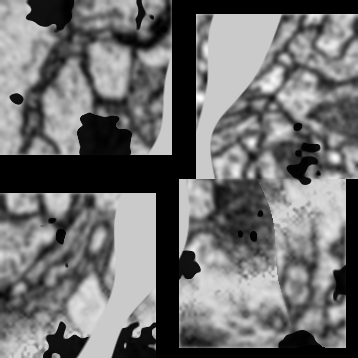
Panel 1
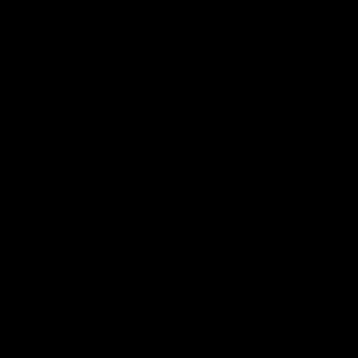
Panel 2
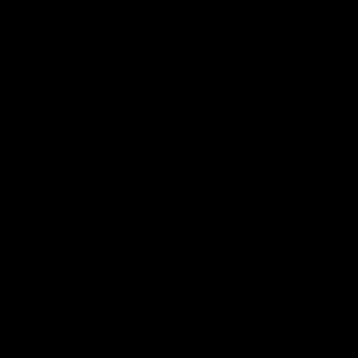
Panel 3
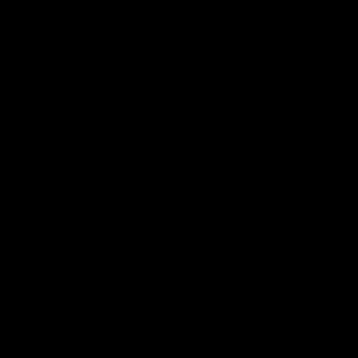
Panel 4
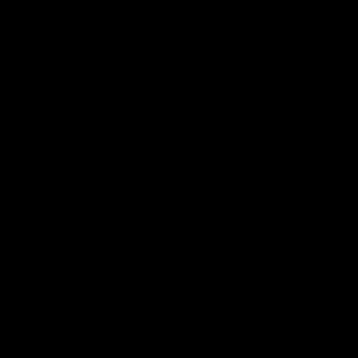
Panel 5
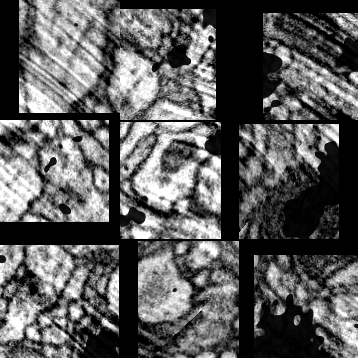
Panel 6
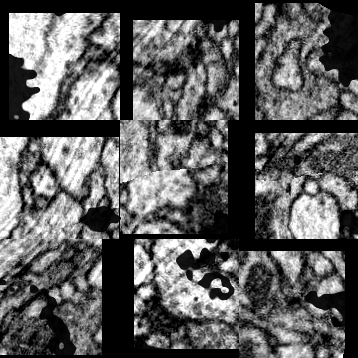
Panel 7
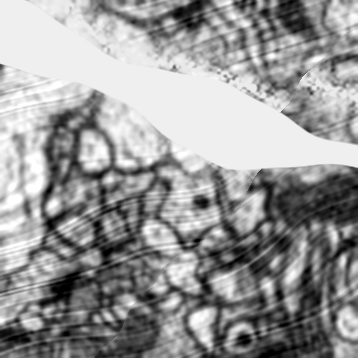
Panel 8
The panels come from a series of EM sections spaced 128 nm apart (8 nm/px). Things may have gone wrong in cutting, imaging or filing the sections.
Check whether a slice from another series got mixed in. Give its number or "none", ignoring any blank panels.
none

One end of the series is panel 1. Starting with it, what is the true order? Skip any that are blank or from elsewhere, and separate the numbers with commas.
1, 7, 8, 6

